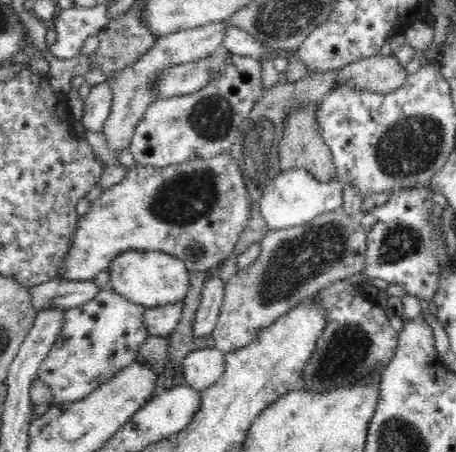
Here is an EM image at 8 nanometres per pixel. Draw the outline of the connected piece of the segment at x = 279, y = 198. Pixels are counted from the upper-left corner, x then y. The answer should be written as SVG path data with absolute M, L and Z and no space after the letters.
M288 169L281 171L268 182L259 204L268 229L278 231L278 229L298 227L314 220L321 213L341 208L343 184L336 179L329 182L318 181L305 169Z

